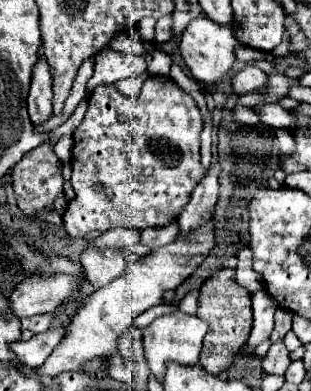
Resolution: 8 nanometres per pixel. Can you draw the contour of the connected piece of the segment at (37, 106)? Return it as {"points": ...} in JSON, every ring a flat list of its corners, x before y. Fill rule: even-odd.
{"points":[[40,59,32,71,32,85,26,103,34,127,52,117,52,79,46,59]]}

